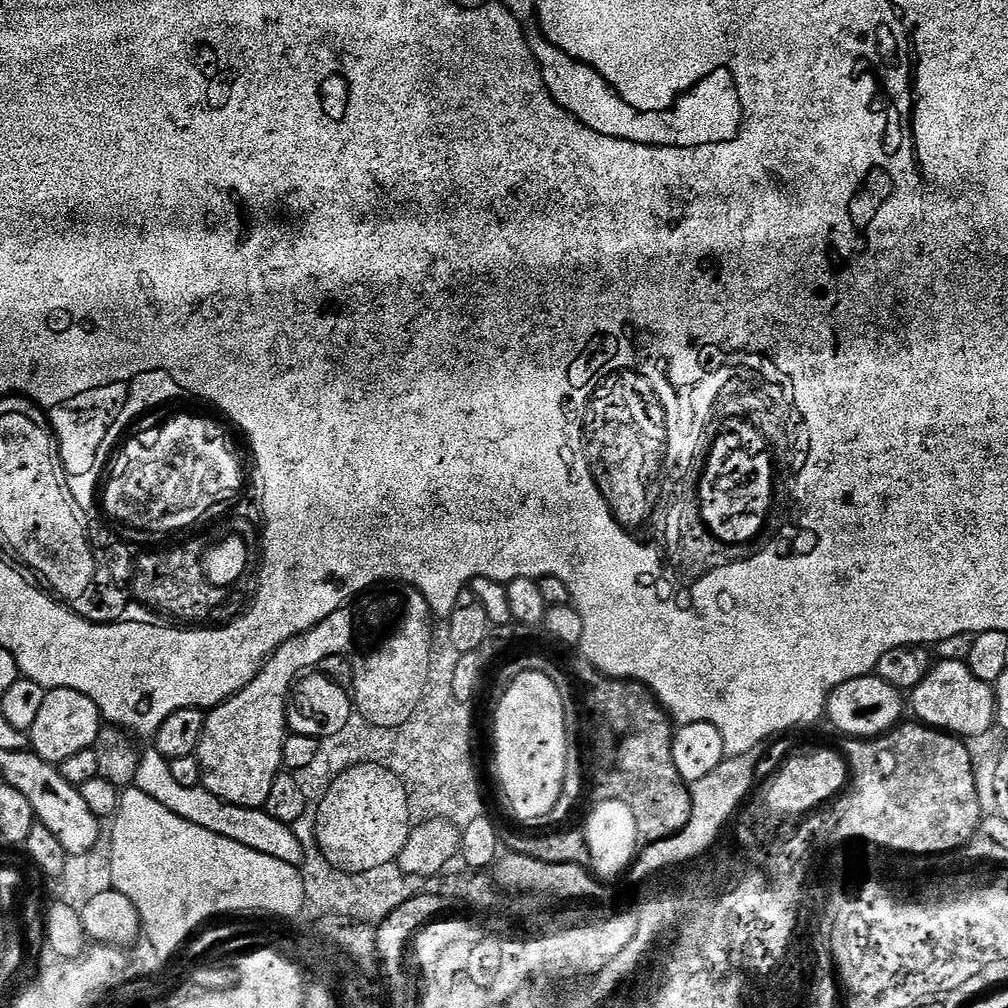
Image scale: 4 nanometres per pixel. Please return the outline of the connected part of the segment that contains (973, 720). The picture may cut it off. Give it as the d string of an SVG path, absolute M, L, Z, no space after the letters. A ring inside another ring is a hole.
M941 660L933 663L932 669L918 682L918 686L910 693L910 712L913 712L919 723L927 724L929 728L938 728L941 732L951 732L952 735L961 738L968 736L984 736L991 728L997 727L996 719L996 690L993 685L982 682L968 669L963 660Z

